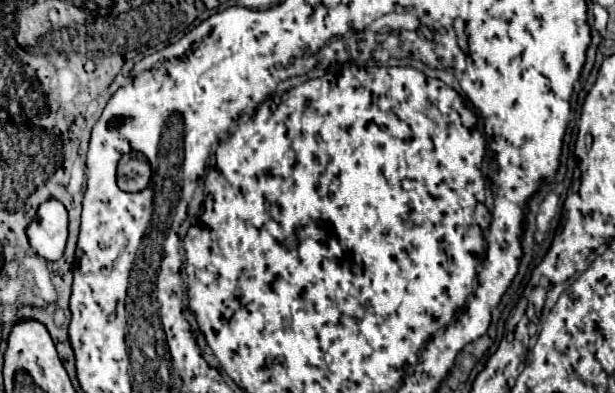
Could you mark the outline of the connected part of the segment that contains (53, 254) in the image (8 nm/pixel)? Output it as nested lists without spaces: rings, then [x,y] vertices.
[[[48,200],[38,208],[36,220],[28,226],[30,246],[46,260],[58,260],[68,240],[68,210],[58,200]]]

